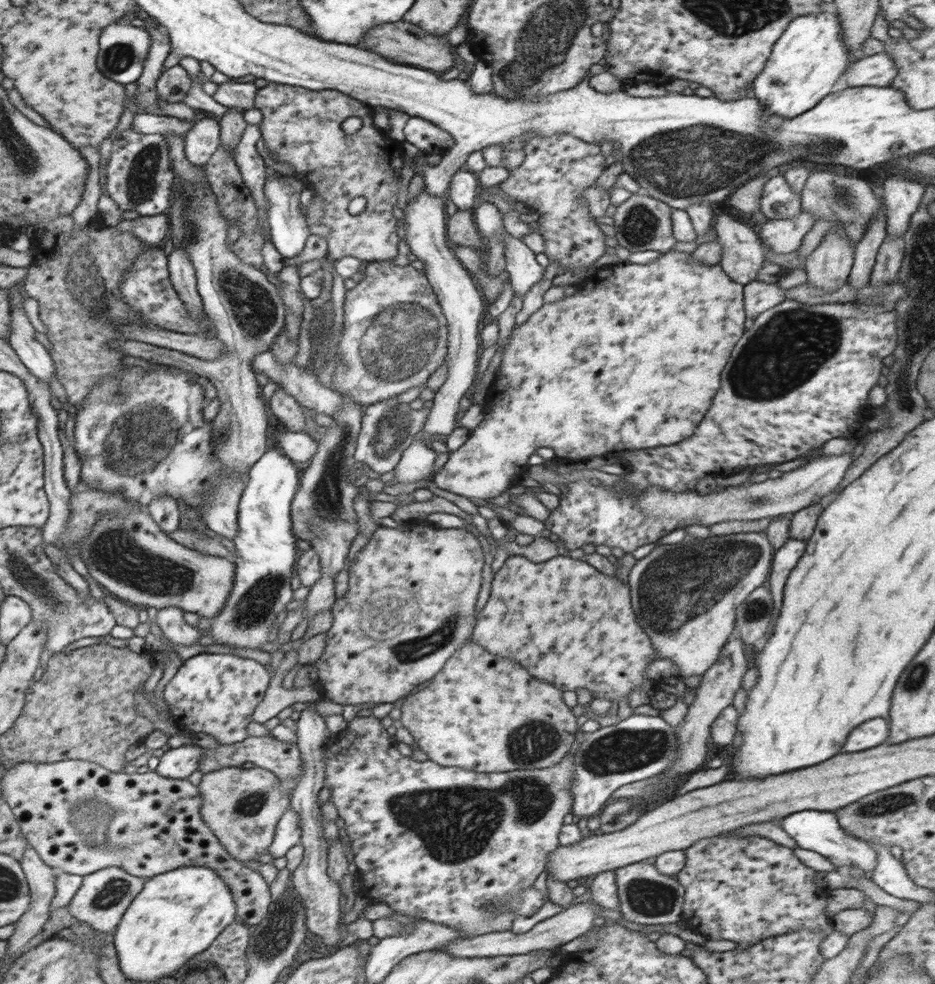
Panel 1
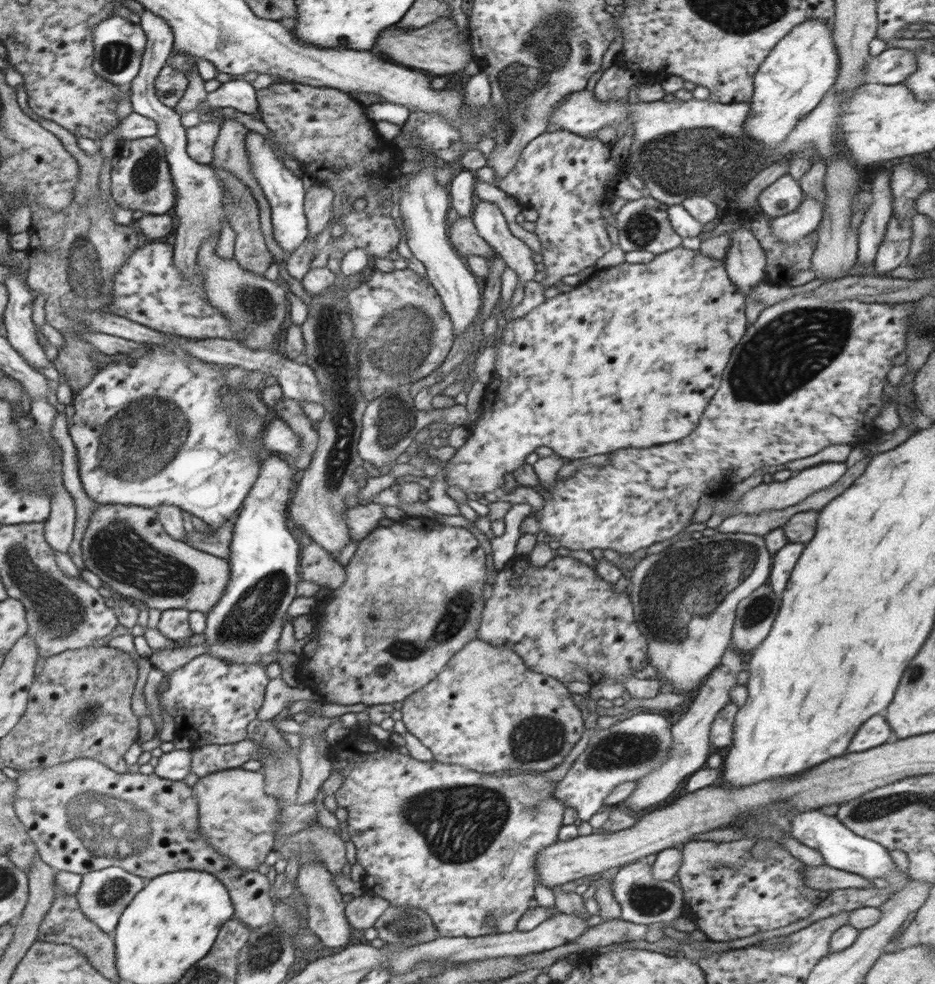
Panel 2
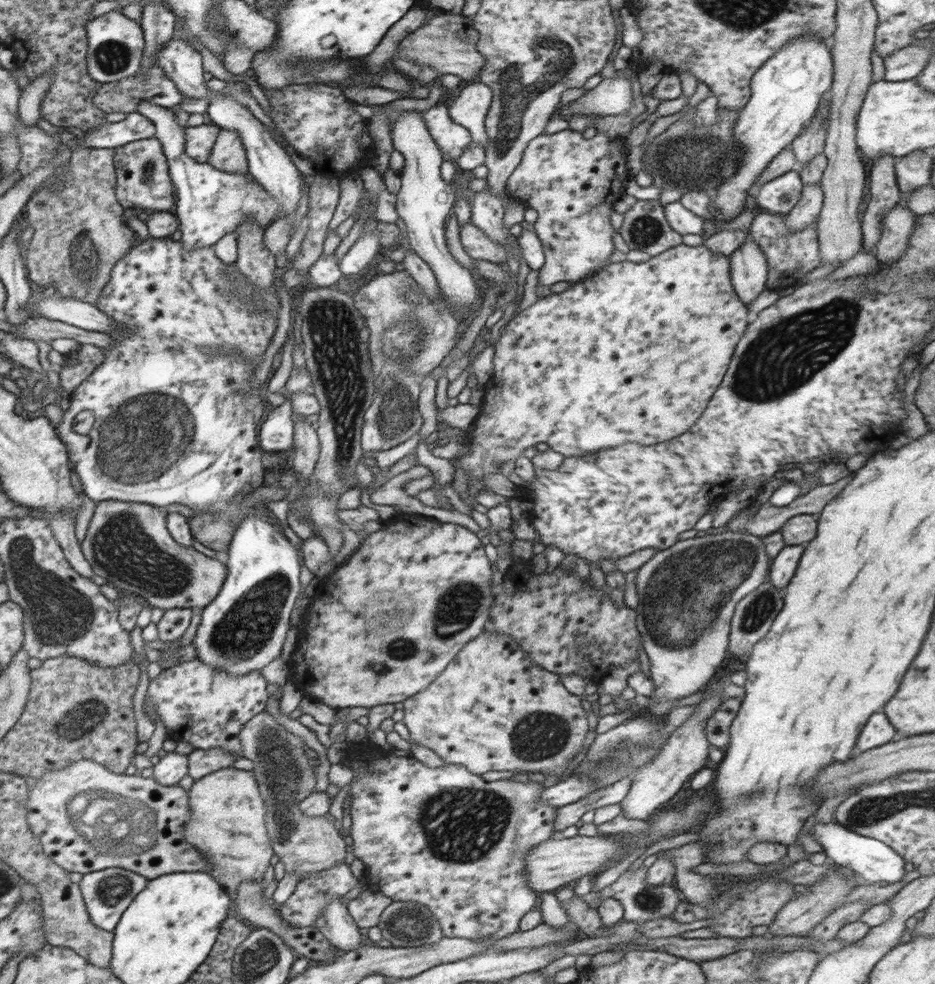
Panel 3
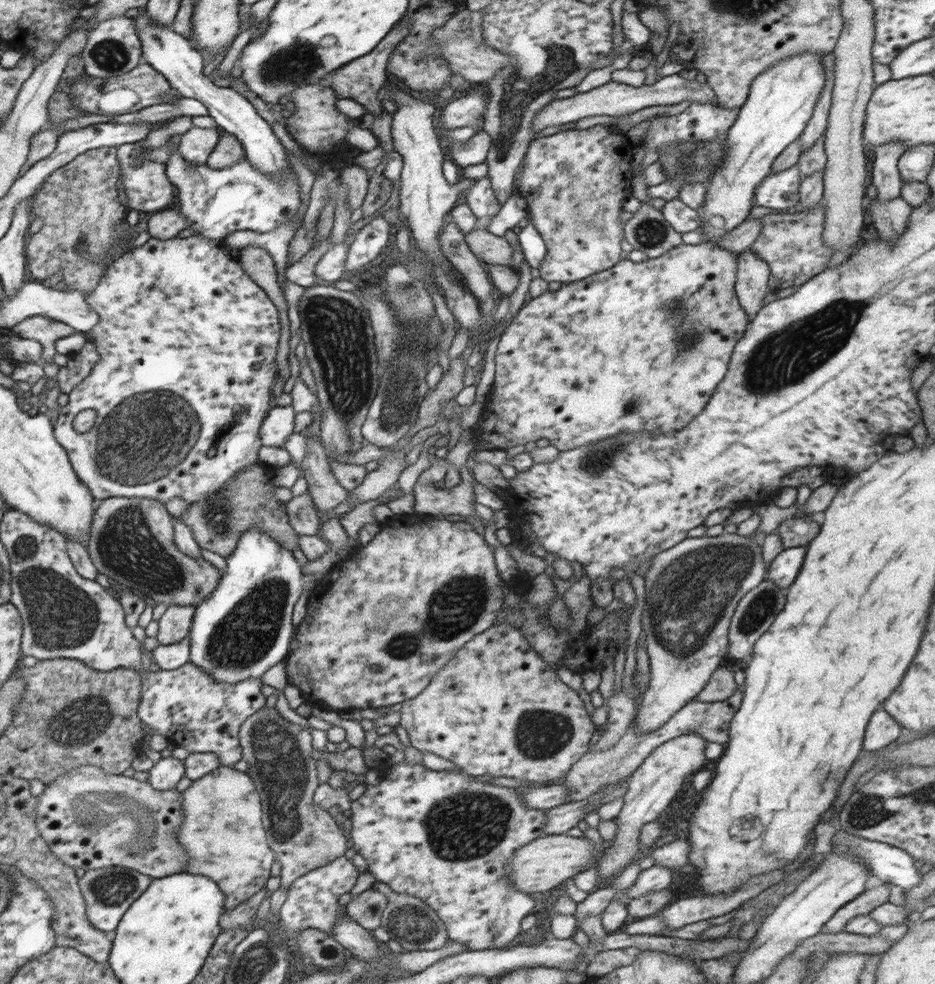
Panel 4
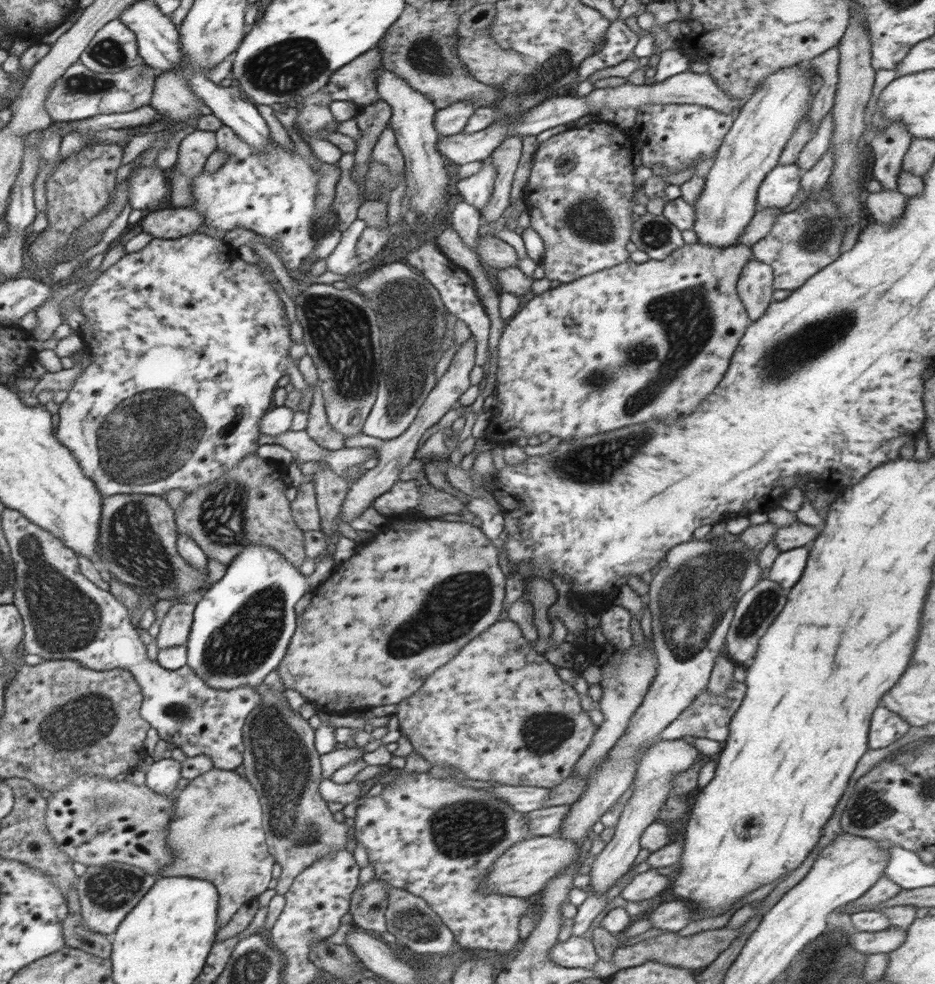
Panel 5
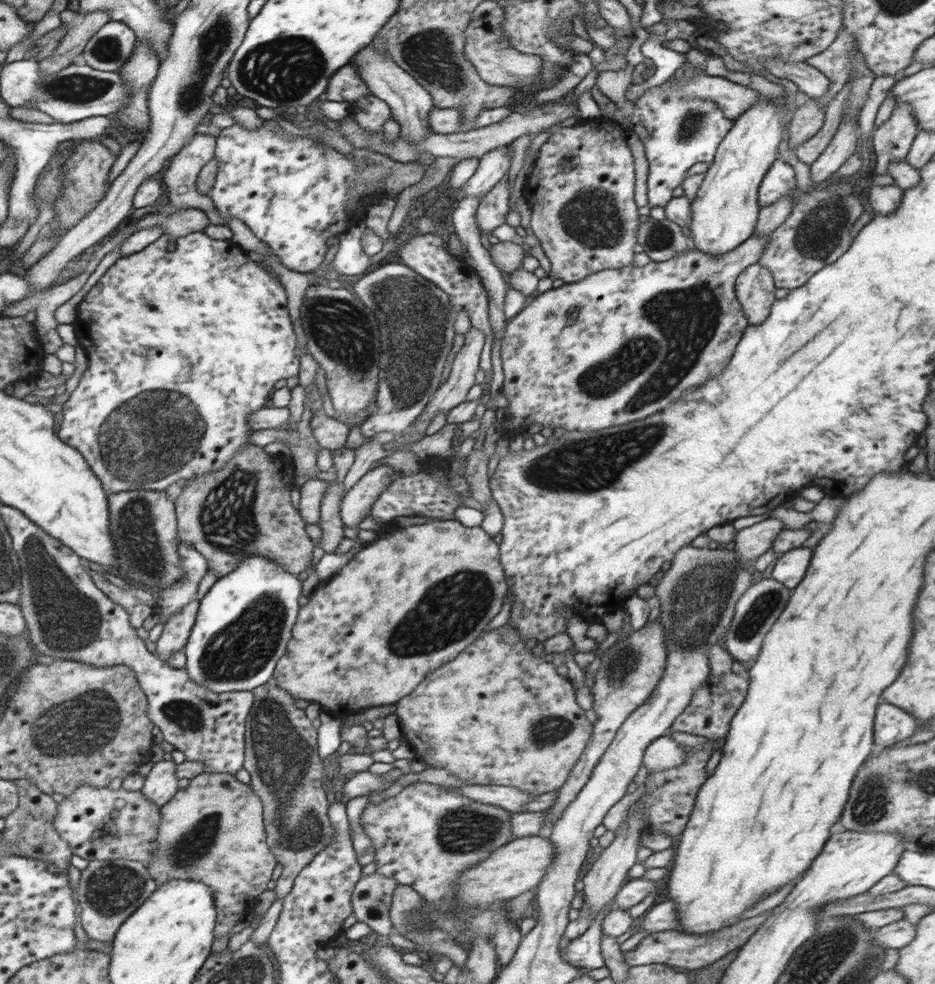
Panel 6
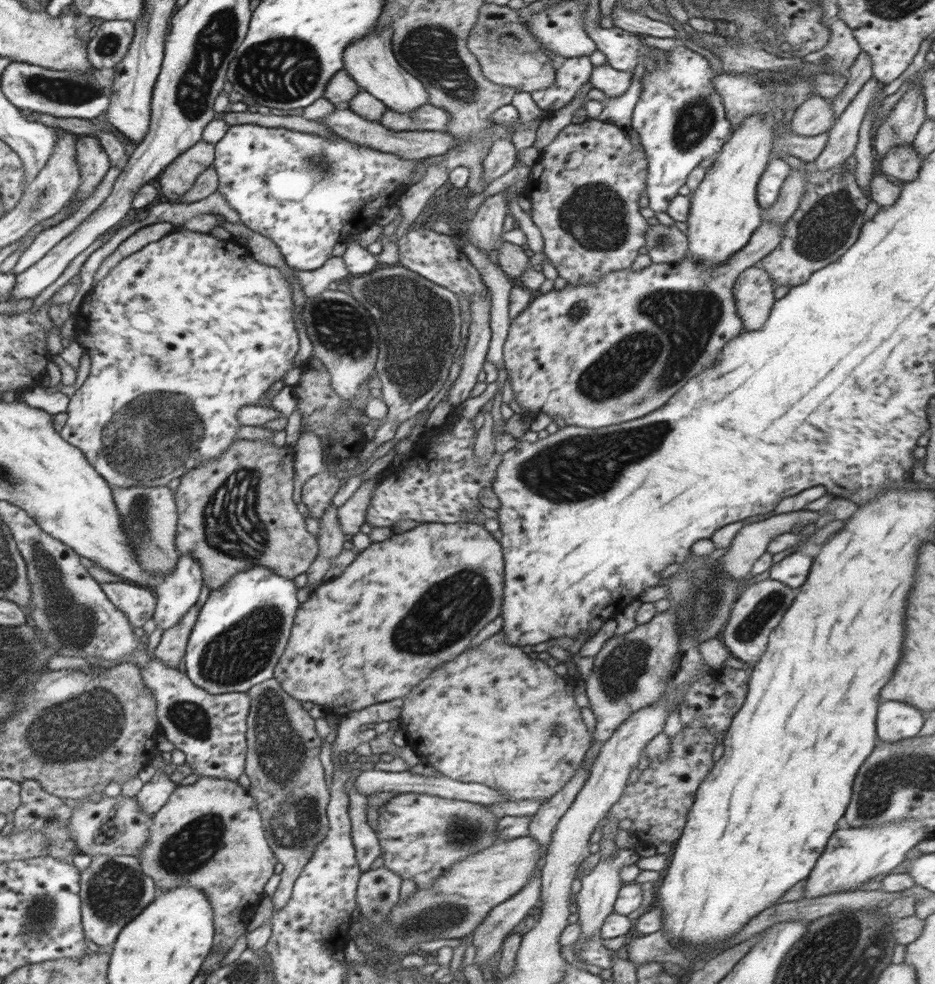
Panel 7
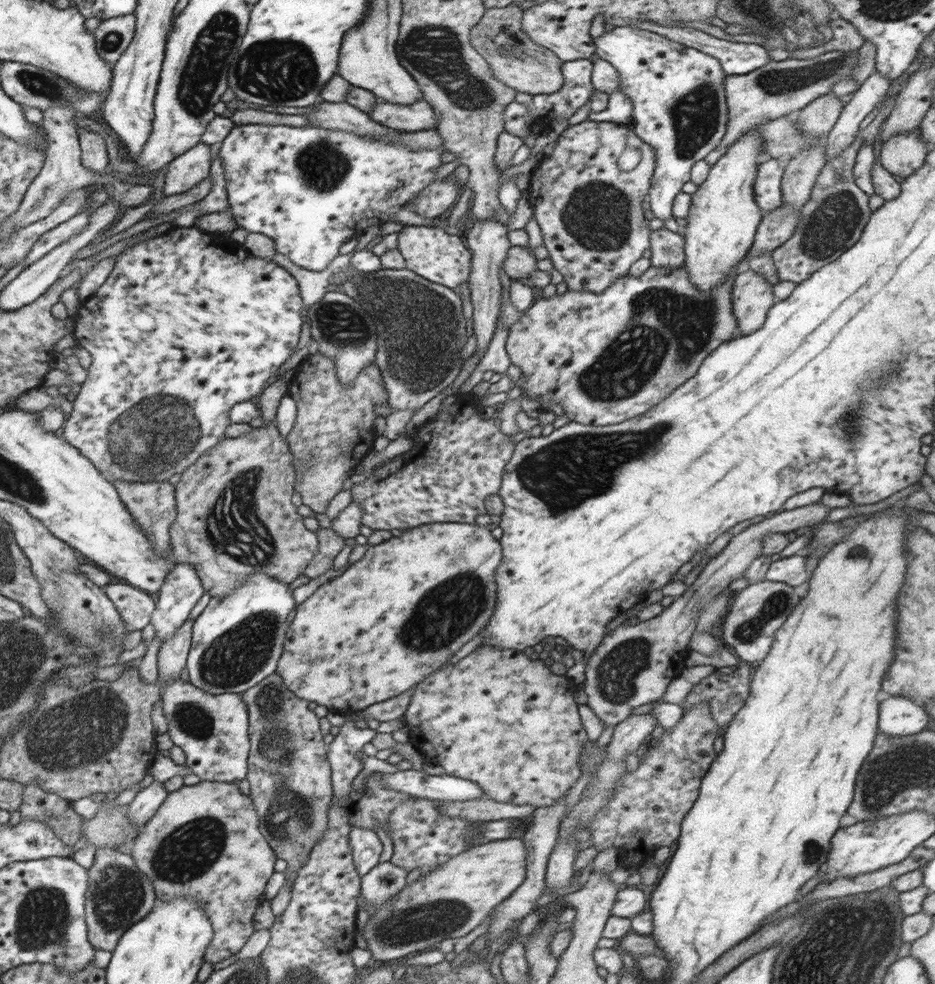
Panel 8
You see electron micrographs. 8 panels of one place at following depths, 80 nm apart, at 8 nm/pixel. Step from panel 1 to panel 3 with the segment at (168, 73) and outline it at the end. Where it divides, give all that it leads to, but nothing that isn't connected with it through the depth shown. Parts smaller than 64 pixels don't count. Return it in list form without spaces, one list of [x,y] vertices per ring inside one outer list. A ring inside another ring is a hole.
[[[153,66],[147,72],[138,72],[117,82],[102,82],[95,92],[94,104],[106,114],[110,112],[131,113],[137,111],[140,101],[150,101],[153,105],[173,108],[184,99],[176,83],[164,72],[163,68]]]

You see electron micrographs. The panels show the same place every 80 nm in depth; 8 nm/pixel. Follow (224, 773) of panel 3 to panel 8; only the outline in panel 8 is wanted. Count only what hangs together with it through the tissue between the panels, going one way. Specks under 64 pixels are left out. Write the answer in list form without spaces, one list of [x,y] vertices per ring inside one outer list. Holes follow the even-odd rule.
[[[201,780],[172,791],[156,815],[142,827],[142,834],[132,843],[129,853],[136,860],[136,865],[152,880],[158,900],[168,901],[170,896],[196,896],[200,900],[213,926],[212,941],[204,957],[206,962],[215,964],[237,954],[256,931],[253,916],[264,900],[264,887],[275,872],[277,856],[261,833],[253,801],[242,794],[238,784]]]

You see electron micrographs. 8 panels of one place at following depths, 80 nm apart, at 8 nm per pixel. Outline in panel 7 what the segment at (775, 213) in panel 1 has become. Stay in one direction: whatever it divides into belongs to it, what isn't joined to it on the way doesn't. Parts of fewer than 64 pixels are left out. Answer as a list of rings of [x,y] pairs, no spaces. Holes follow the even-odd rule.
[[[774,156],[768,163],[757,184],[757,202],[763,210],[777,202],[782,184],[788,179],[792,165],[778,156]]]

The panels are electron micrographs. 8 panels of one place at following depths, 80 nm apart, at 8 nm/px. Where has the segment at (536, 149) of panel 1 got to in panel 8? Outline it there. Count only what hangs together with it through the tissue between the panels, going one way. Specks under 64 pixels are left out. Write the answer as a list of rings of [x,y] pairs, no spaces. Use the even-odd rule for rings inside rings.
[[[588,120],[564,129],[552,154],[539,160],[531,172],[528,189],[533,216],[542,230],[543,245],[548,249],[549,259],[562,274],[568,289],[600,293],[617,278],[628,275],[632,264],[650,249],[651,230],[649,221],[643,217],[641,203],[649,194],[654,167],[655,150],[636,136],[631,125]],[[626,148],[630,152],[640,152],[640,160],[630,170],[622,170],[618,164]]]

